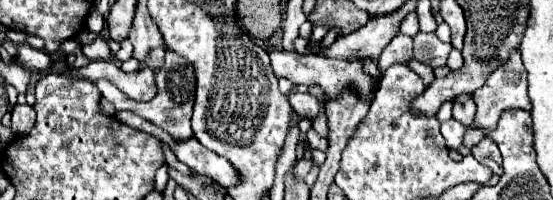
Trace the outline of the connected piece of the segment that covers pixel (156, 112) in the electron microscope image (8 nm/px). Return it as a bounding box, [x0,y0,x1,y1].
[94,47,196,141]

